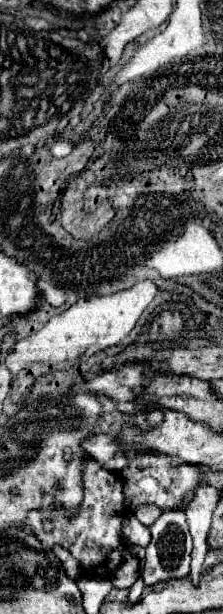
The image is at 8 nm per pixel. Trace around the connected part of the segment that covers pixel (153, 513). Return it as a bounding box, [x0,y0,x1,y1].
[135,506,161,526]

